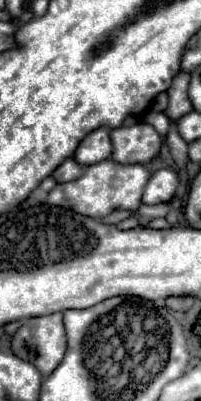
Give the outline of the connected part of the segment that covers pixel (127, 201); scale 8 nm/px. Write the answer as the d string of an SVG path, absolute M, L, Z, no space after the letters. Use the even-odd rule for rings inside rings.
M112 159L100 161L96 165L84 167L84 173L80 179L74 179L72 183L60 183L48 193L48 203L58 205L58 207L68 207L80 215L98 219L106 217L108 213L116 209L130 209L136 211L138 205L142 203L142 191L150 179L150 171L146 165L134 163L134 165L122 165Z

